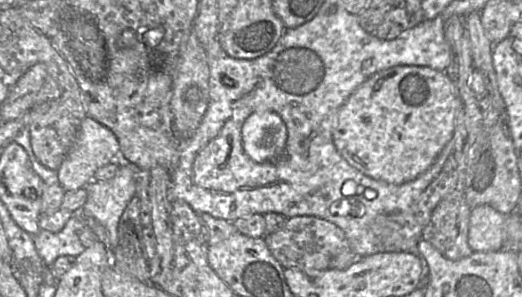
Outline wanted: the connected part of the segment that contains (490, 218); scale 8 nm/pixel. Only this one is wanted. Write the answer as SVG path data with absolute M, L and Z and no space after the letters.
M488 204L471 210L468 243L473 252L496 252L505 246L505 218Z

